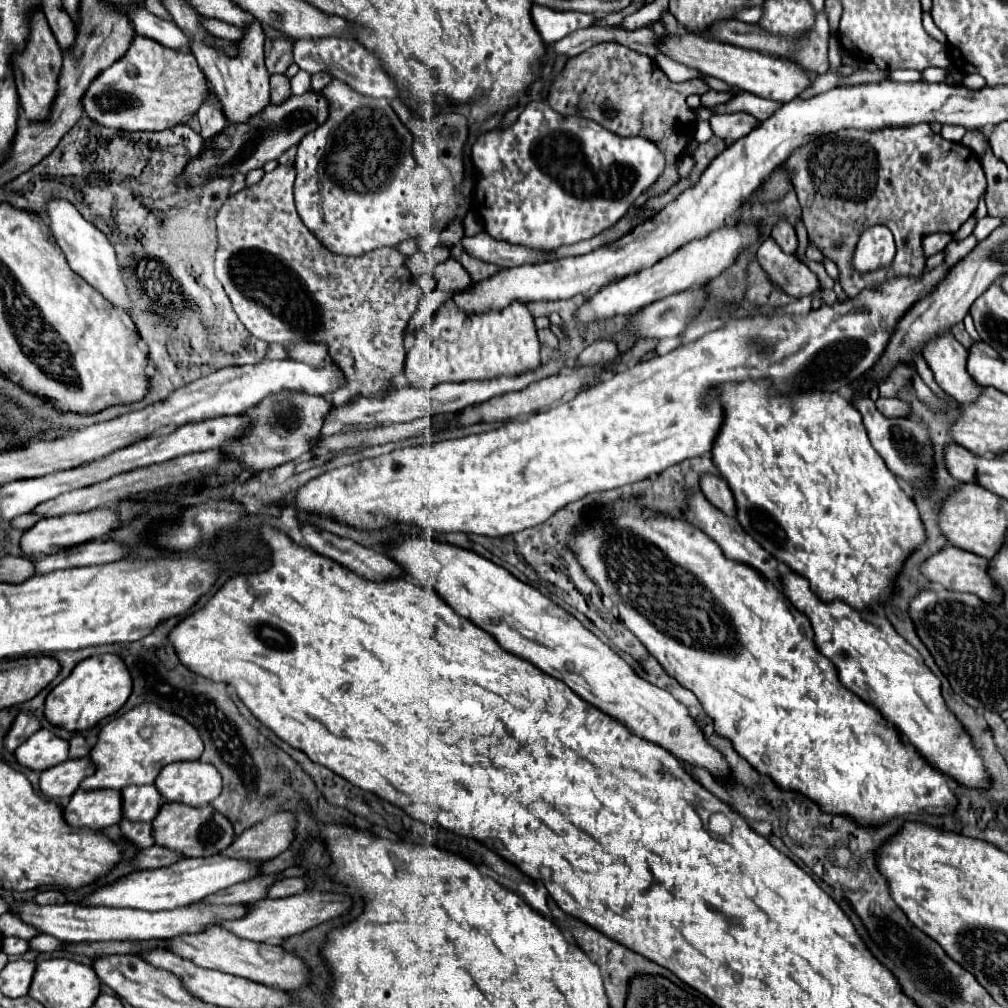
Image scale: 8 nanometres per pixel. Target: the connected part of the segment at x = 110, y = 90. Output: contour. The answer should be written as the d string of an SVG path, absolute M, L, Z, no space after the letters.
M135 35L125 57L105 69L87 89L83 109L93 121L123 131L165 131L187 123L209 97L209 81L199 69L193 53L163 47L161 43Z

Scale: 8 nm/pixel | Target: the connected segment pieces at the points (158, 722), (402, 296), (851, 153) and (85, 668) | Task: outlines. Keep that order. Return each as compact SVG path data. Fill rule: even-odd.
M141 703L127 713L111 719L99 733L99 741L91 751L97 771L85 777L81 789L123 789L125 785L149 785L159 771L175 761L199 759L203 741L197 729L183 717L169 713L153 703Z
M279 165L271 173L265 173L257 185L239 191L223 203L215 217L219 243L215 257L217 279L231 299L237 317L253 337L281 345L289 341L325 343L359 395L381 399L397 385L395 377L403 371L403 331L417 311L423 293L417 279L405 267L407 257L393 247L383 247L359 257L335 255L325 249L303 225L295 209L293 183L295 167Z
M927 123L881 131L843 129L841 133L819 137L815 143L803 145L783 165L791 167L795 173L793 185L803 207L803 223L809 233L809 243L819 247L821 253L837 265L839 283L847 297L855 297L859 291L875 287L889 277L921 273L925 267L921 239L931 233L955 233L975 213L977 201L985 193L987 185L979 157L961 143L945 141L941 135L933 133ZM873 225L885 225L891 229L897 253L889 267L859 273L851 265L853 249L859 241L859 235ZM835 241L841 241L843 247L837 249Z
M93 655L81 661L71 675L61 681L45 701L45 717L51 725L59 725L67 731L85 731L95 727L101 719L117 713L129 699L133 689L131 675L117 655Z

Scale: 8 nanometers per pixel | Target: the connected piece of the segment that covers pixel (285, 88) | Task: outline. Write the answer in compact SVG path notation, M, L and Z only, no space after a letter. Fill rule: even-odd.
M271 75L271 103L279 105L289 97L289 79L285 75Z

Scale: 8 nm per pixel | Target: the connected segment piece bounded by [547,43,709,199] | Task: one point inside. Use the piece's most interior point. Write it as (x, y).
(651, 106)

